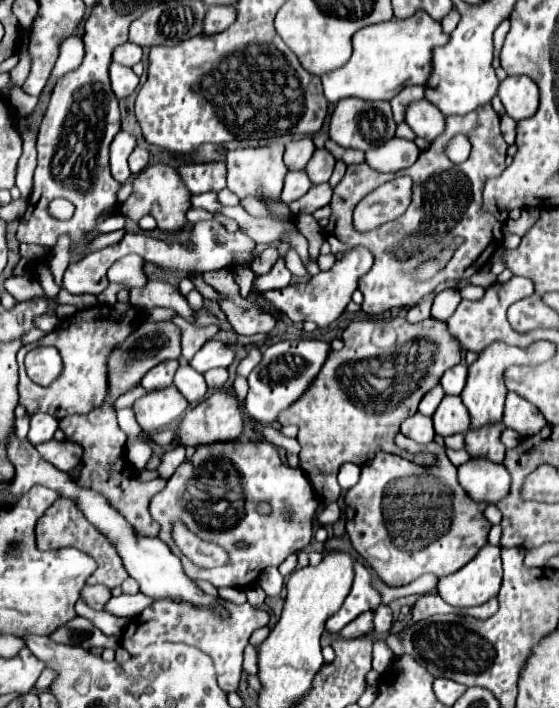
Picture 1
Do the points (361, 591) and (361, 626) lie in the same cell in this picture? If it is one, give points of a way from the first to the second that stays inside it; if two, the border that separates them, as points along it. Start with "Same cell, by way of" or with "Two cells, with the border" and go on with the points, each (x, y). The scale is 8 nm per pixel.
Two cells, with the border (337, 634), (343, 628), (345, 628), (346, 625), (349, 625), (350, 621), (356, 619), (358, 615), (361, 615), (365, 612), (373, 612)

